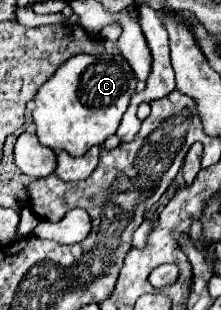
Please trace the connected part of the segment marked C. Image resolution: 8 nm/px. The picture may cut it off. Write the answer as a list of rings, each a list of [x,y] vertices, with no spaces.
[[[106,50],[100,56],[78,54],[70,58],[40,86],[34,98],[36,108],[32,118],[40,144],[54,152],[66,150],[70,156],[82,156],[88,148],[104,144],[106,138],[116,134],[136,92],[136,82],[136,74],[132,74],[132,68],[120,58],[118,50]]]

